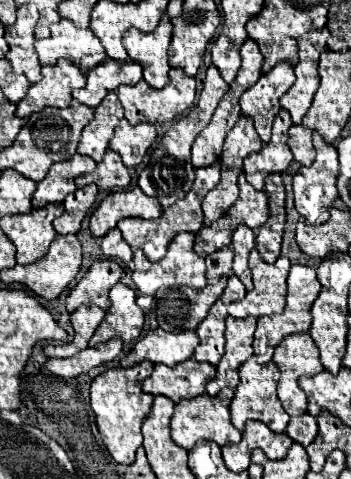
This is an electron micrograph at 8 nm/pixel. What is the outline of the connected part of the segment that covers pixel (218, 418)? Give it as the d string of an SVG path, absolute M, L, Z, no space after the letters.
M222 388L214 398L208 394L200 394L196 398L190 400L180 400L174 406L174 416L170 420L170 430L172 430L172 440L190 450L198 440L212 440L218 446L230 444L230 442L240 442L242 440L242 432L236 430L230 422L230 402L232 402L234 390L232 388Z

